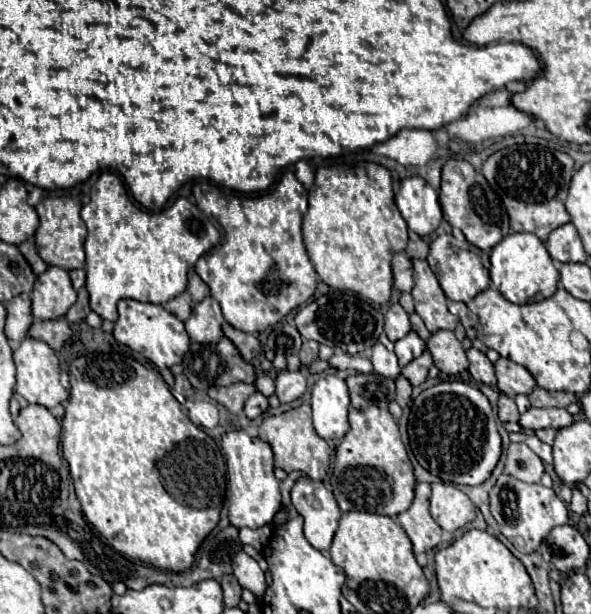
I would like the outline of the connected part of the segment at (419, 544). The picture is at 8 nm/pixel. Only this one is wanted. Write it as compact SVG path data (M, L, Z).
M418 483L414 487L414 503L410 505L408 511L398 515L398 523L404 527L408 533L414 553L426 553L440 545L442 541L442 529L440 525L430 517L430 485L428 483Z

